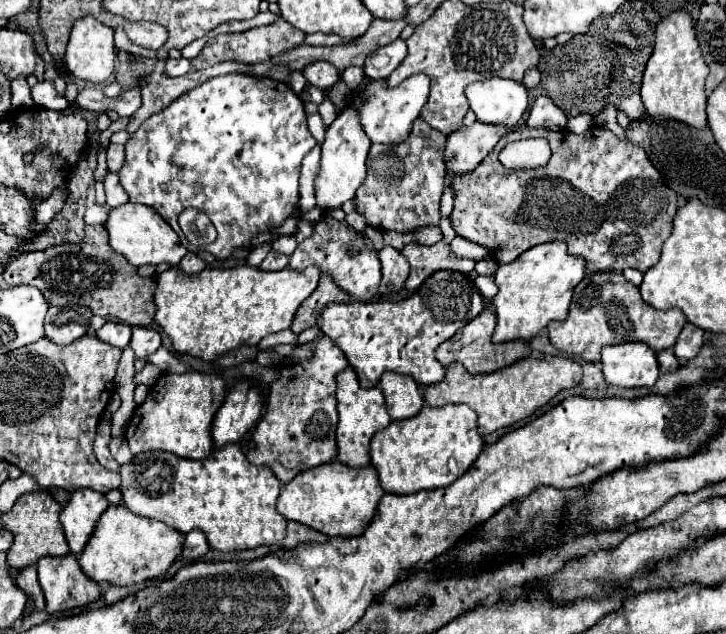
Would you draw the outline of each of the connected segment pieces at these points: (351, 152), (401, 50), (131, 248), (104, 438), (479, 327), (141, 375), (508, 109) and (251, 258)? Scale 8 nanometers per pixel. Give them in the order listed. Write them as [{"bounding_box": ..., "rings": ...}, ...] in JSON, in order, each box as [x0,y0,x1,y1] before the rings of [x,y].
[{"bounding_box":[315,104,371,210],"rings":[[[351,104],[339,112],[335,122],[325,130],[325,142],[321,144],[321,170],[315,180],[317,206],[323,210],[341,208],[343,202],[351,200],[365,180],[365,160],[371,148],[371,140],[361,126],[357,108]]]},{"bounding_box":[363,38,407,80],"rings":[[[397,38],[391,44],[387,44],[385,48],[379,48],[377,52],[373,52],[365,60],[363,70],[373,80],[383,80],[403,62],[405,56],[407,56],[407,44],[403,38]]]},{"bounding_box":[105,202,187,266],"rings":[[[127,202],[119,208],[113,208],[109,212],[105,228],[109,232],[111,248],[117,250],[117,254],[125,256],[133,266],[145,266],[145,264],[157,266],[161,262],[177,266],[181,258],[187,254],[187,248],[179,242],[175,230],[169,228],[169,224],[165,224],[165,220],[161,218],[161,214],[149,206]]]},{"bounding_box":[95,420,121,472],"rings":[[[101,420],[99,428],[97,428],[97,438],[95,438],[95,456],[107,470],[119,472],[121,466],[117,464],[117,460],[109,452],[109,442],[111,442],[109,430],[111,430],[111,420]]]},{"bounding_box":[435,308,531,374],"rings":[[[485,308],[479,316],[471,320],[465,328],[461,328],[461,332],[455,332],[453,338],[445,340],[445,344],[441,344],[441,348],[435,350],[435,358],[443,364],[449,366],[451,362],[461,362],[471,374],[485,374],[485,372],[495,372],[503,366],[509,366],[521,358],[527,358],[531,354],[531,348],[525,342],[503,342],[503,344],[495,344],[491,341],[497,319],[495,314]]]},{"bounding_box":[135,362,161,386],"rings":[[[151,362],[145,364],[145,368],[141,372],[135,374],[135,382],[137,384],[143,384],[143,382],[149,382],[149,386],[153,386],[157,382],[157,378],[161,376],[161,370],[157,366],[153,366]]]},{"bounding_box":[465,78,529,126],"rings":[[[505,78],[469,84],[465,94],[477,120],[485,124],[515,126],[529,106],[527,88],[521,82]]]},{"bounding_box":[247,244,271,266],"rings":[[[265,244],[265,246],[261,246],[261,248],[255,248],[255,250],[249,252],[249,256],[247,256],[247,264],[249,264],[249,266],[259,266],[269,252],[271,252],[271,246],[269,246],[269,244]]]}]

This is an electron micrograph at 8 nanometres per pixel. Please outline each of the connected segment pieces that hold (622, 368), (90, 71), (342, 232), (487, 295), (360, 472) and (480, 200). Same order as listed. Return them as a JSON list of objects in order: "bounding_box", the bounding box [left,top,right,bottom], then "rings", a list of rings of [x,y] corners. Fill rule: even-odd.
[{"bounding_box":[601,342,659,388],"rings":[[[625,342],[601,350],[601,368],[607,384],[619,388],[653,386],[659,376],[655,352],[645,342]]]},{"bounding_box":[65,16,117,84],"rings":[[[85,16],[81,20],[75,20],[71,36],[69,36],[67,52],[65,52],[67,70],[75,78],[81,78],[85,82],[103,84],[115,72],[115,60],[117,60],[117,52],[115,52],[115,42],[113,42],[113,28],[101,24],[93,16]]]},{"bounding_box":[289,216,381,302],"rings":[[[331,216],[321,218],[315,224],[313,234],[297,246],[297,250],[289,260],[289,268],[305,270],[307,266],[317,266],[323,274],[331,276],[333,282],[351,296],[351,300],[369,302],[379,292],[379,284],[381,284],[379,254],[373,248],[373,242],[363,232],[353,230],[343,220],[335,220]]]},{"bounding_box":[475,276,497,302],"rings":[[[477,276],[477,278],[475,278],[475,284],[477,284],[481,296],[483,296],[487,302],[491,302],[491,300],[495,298],[497,286],[495,286],[495,282],[493,282],[493,276]]]},{"bounding_box":[277,460,385,536],"rings":[[[335,460],[325,466],[299,472],[291,482],[287,482],[277,500],[277,512],[287,520],[301,522],[325,532],[327,536],[361,536],[373,520],[383,494],[385,492],[373,466],[351,468]]]},{"bounding_box":[451,126,677,274],"rings":[[[519,126],[509,136],[505,136],[505,140],[501,140],[475,170],[465,174],[451,174],[451,178],[451,188],[455,192],[455,206],[451,212],[453,230],[459,236],[485,246],[489,252],[493,252],[491,256],[499,264],[513,262],[527,248],[537,244],[553,240],[567,242],[569,236],[575,234],[575,246],[569,246],[569,252],[583,256],[589,262],[587,272],[621,274],[627,268],[647,272],[657,264],[661,246],[671,236],[671,226],[677,212],[675,192],[663,184],[659,172],[649,162],[645,152],[633,146],[629,140],[619,140],[605,126],[589,128],[585,134],[573,134],[567,130],[549,132],[545,128]],[[539,136],[549,140],[553,152],[549,164],[543,168],[545,174],[539,170],[507,170],[499,162],[499,152],[509,144],[509,138],[513,142]],[[533,172],[537,172],[539,178],[533,178]]]}]

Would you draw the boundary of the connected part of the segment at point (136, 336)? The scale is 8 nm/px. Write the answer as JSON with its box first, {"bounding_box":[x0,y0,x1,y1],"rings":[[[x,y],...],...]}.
{"bounding_box":[131,328,161,360],"rings":[[[133,328],[133,338],[131,338],[131,348],[135,352],[137,360],[147,360],[151,354],[157,352],[161,346],[161,334],[151,328]]]}

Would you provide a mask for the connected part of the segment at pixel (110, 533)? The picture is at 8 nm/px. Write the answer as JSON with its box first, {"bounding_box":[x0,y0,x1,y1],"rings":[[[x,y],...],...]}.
{"bounding_box":[79,504,185,586],"rings":[[[125,504],[109,506],[91,534],[85,550],[79,554],[81,570],[97,584],[107,582],[115,586],[131,586],[149,578],[159,578],[167,572],[173,560],[181,554],[185,534],[169,528],[165,522],[137,516]]]}

